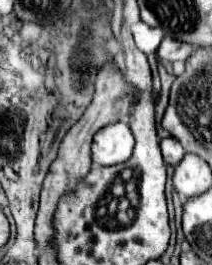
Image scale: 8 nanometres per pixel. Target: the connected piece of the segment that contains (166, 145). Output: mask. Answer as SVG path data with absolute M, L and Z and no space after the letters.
M167 137L167 139L161 139L161 153L163 153L163 161L167 165L177 165L181 161L181 157L185 155L185 149L181 147L181 143L173 137Z

